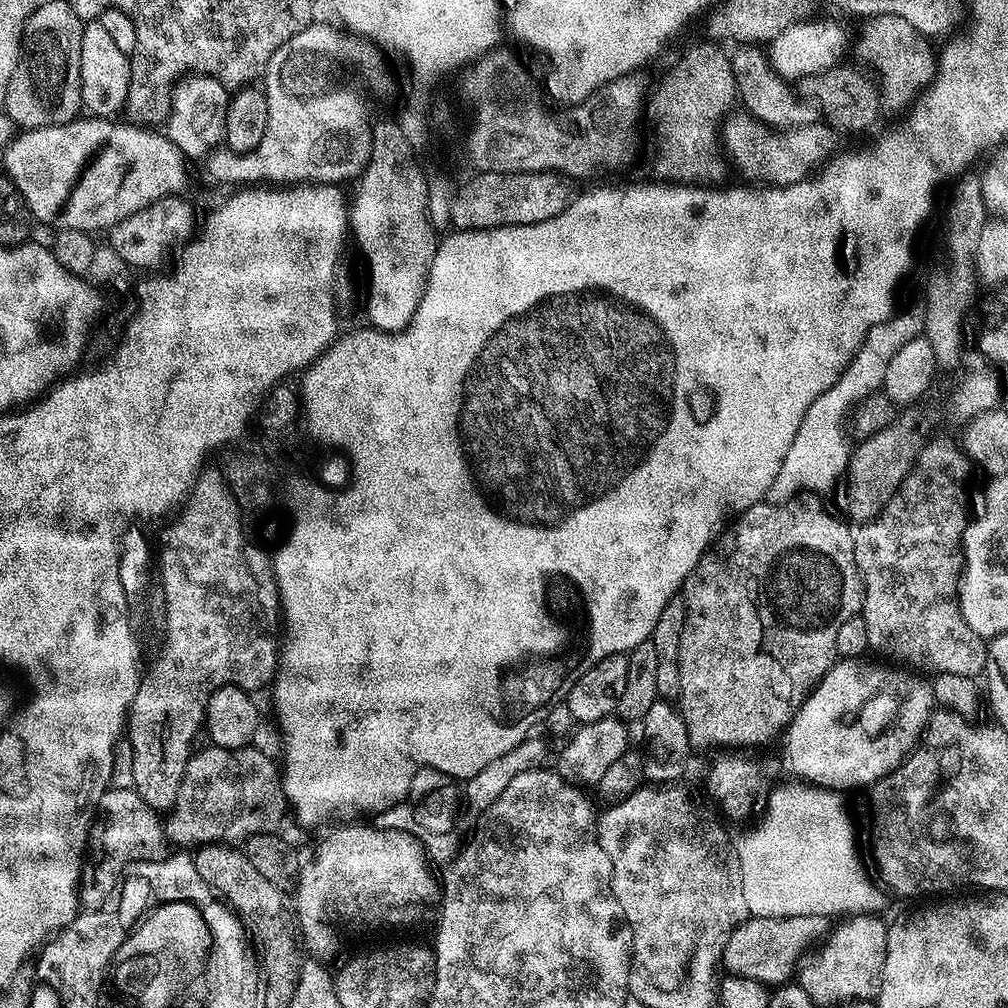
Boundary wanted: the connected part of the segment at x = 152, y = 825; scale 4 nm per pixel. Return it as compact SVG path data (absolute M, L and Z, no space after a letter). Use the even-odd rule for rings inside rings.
M109 787L106 793L106 807L102 812L102 819L93 827L90 833L90 859L82 872L80 882L81 905L90 911L102 911L113 903L121 886L122 877L127 868L134 862L154 862L164 860L170 855L170 841L164 832L165 821L157 809L150 807L145 800L138 795L135 787L128 788Z

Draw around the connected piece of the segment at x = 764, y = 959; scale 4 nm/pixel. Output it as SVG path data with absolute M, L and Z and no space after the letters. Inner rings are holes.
M819 916L751 917L728 935L722 955L723 971L730 976L754 978L765 986L779 986L791 981L797 971L800 954L808 940L819 934L820 924Z

